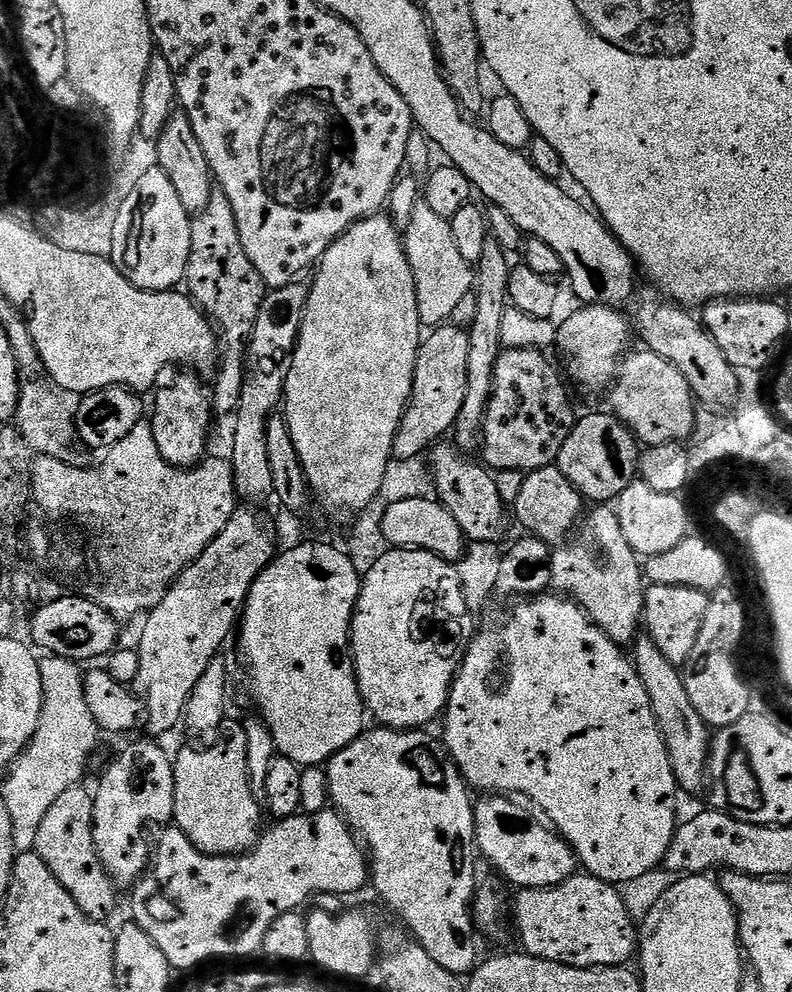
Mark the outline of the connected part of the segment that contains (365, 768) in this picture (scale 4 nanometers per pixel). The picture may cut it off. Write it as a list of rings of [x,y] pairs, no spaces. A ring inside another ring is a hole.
[[[383,726],[369,727],[361,732],[360,737],[350,746],[346,746],[339,754],[328,761],[326,765],[328,795],[335,811],[347,820],[349,828],[363,841],[370,853],[371,887],[376,887],[377,894],[388,903],[389,910],[397,912],[400,915],[401,922],[408,924],[409,930],[407,929],[407,931],[424,947],[426,954],[430,954],[430,958],[434,958],[434,962],[438,962],[438,966],[446,966],[446,970],[457,974],[468,974],[478,964],[478,959],[476,960],[478,929],[472,914],[472,900],[476,897],[476,881],[478,879],[478,871],[476,872],[478,849],[476,847],[476,827],[474,826],[474,818],[476,817],[474,800],[473,797],[468,797],[468,792],[470,793],[469,785],[466,783],[460,769],[456,767],[456,763],[452,761],[452,755],[444,747],[443,739],[436,737],[435,740],[430,733],[431,731],[428,730],[397,730]]]

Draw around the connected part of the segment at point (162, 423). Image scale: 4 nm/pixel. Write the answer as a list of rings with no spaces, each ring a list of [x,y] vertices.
[[[169,370],[161,374],[154,392],[156,405],[150,408],[154,442],[158,442],[158,454],[175,468],[191,470],[206,456],[204,451],[208,448],[208,431],[212,428],[214,413],[209,393],[199,379],[192,370]]]

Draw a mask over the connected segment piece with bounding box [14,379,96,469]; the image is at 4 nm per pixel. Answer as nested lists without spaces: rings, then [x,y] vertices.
[[[25,379],[20,385],[20,394],[14,424],[23,441],[32,453],[56,458],[75,469],[88,469],[96,462],[93,449],[82,442],[77,434],[76,419],[71,407],[64,404],[61,393],[50,387],[43,379]]]

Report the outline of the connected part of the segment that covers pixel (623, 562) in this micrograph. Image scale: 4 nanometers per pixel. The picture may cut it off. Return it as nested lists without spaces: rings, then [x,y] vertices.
[[[596,506],[593,509],[582,524],[584,536],[592,544],[576,540],[553,551],[551,587],[574,601],[615,644],[628,646],[637,639],[642,628],[646,587],[642,560],[622,535],[615,507]]]

